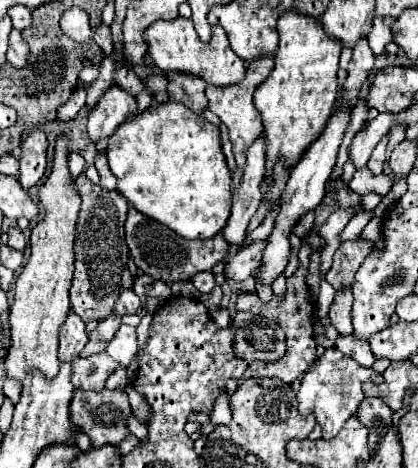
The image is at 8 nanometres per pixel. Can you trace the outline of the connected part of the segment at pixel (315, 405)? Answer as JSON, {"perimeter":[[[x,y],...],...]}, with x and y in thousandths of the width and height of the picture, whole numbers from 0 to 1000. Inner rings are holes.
{"perimeter":[[[801,741],[782,746],[778,759],[768,759],[758,767],[758,776],[725,801],[720,827],[711,840],[711,857],[715,857],[711,874],[720,887],[749,882],[758,904],[773,917],[773,938],[797,938],[797,934],[806,934],[806,925],[816,921],[825,900],[854,882],[864,857],[873,853],[864,823],[873,814],[911,818],[911,810],[916,810],[916,801],[907,801],[902,793],[878,788],[878,784],[854,784],[854,776],[844,776],[844,767],[835,767],[830,759],[816,759],[816,750],[806,750]]]}

